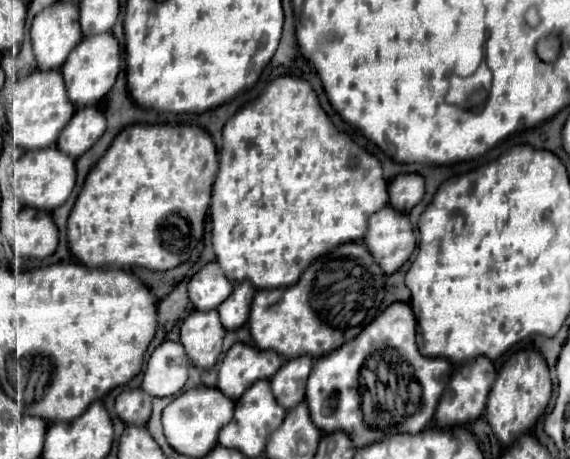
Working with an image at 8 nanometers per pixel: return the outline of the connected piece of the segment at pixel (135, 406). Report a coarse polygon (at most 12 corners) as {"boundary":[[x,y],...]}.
{"boundary":[[140,388],[116,398],[116,414],[126,424],[146,426],[152,398]]}

